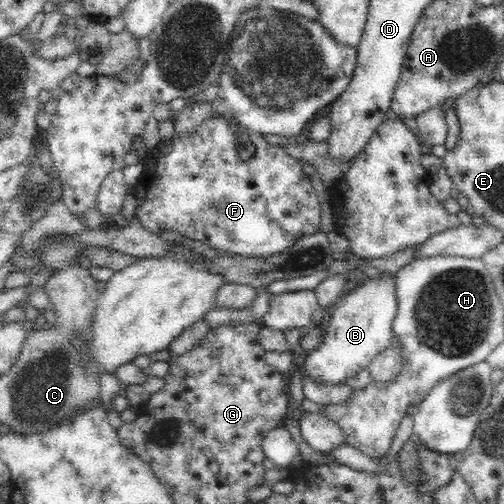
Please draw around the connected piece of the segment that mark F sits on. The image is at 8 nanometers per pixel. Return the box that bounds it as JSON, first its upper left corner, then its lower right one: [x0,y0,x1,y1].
[133,113,320,257]

